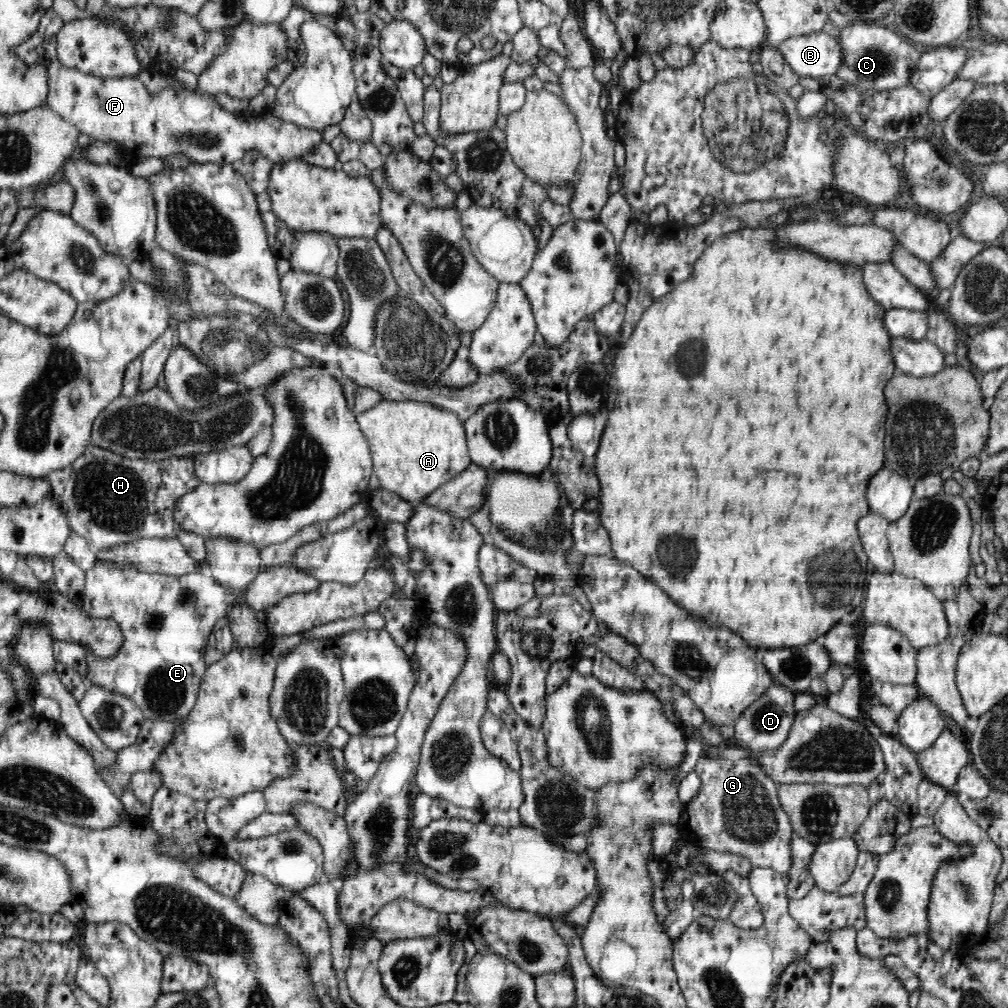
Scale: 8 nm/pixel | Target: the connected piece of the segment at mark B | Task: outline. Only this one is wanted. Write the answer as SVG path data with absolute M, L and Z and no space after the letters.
M824 31L793 36L774 47L799 76L816 79L837 74L843 61L837 39Z

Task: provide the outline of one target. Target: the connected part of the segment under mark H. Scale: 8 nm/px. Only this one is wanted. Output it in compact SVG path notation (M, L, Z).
M91 445L70 467L51 473L45 480L61 497L71 530L83 536L94 552L143 538L176 537L173 506L178 497L202 483L194 475L192 456L142 461Z

